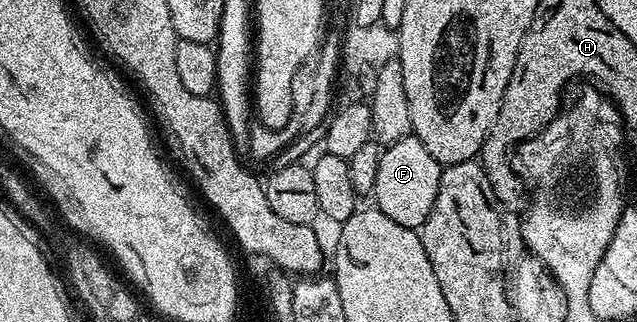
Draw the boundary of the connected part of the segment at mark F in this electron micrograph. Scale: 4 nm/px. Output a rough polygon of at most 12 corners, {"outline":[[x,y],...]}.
{"outline":[[414,135],[381,152],[374,208],[419,231],[444,166]]}

